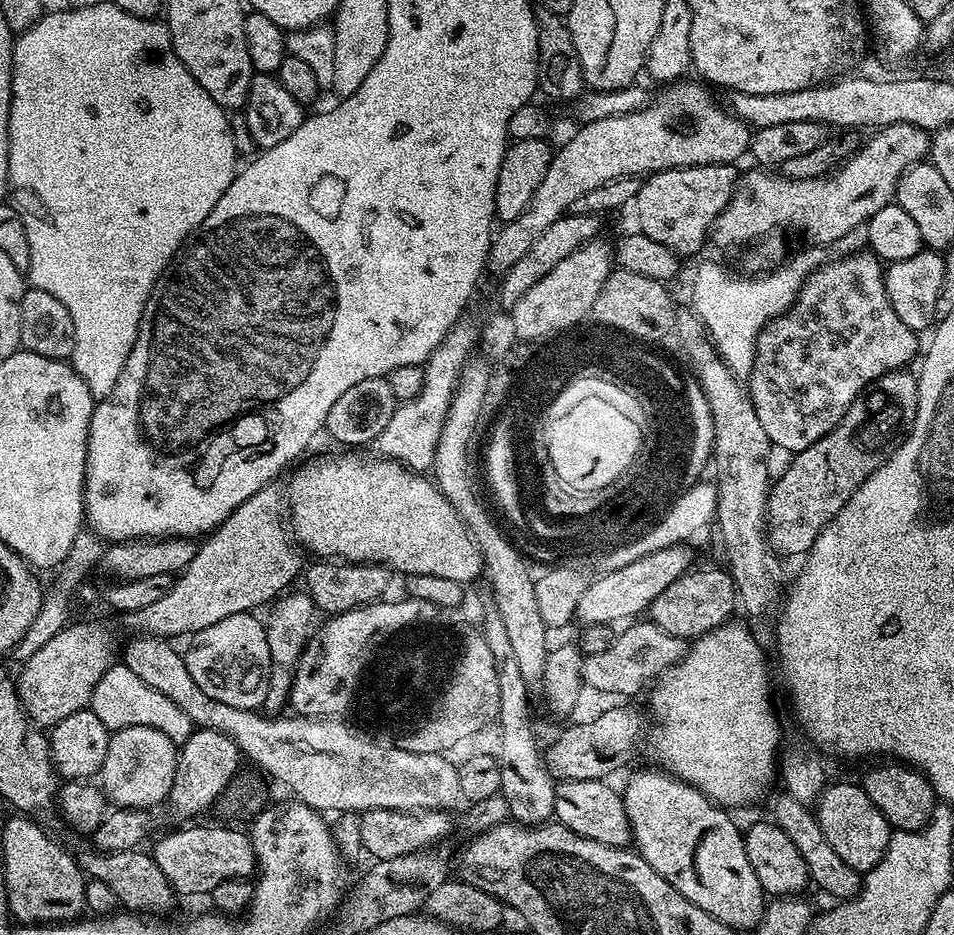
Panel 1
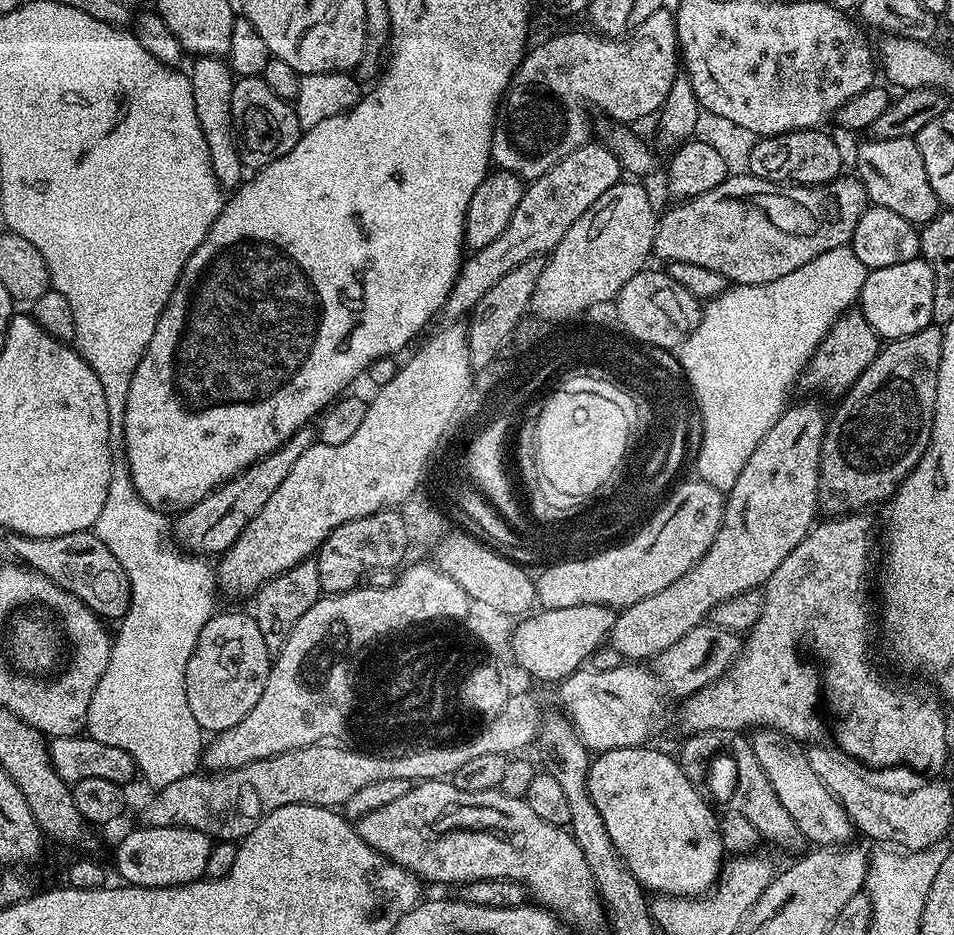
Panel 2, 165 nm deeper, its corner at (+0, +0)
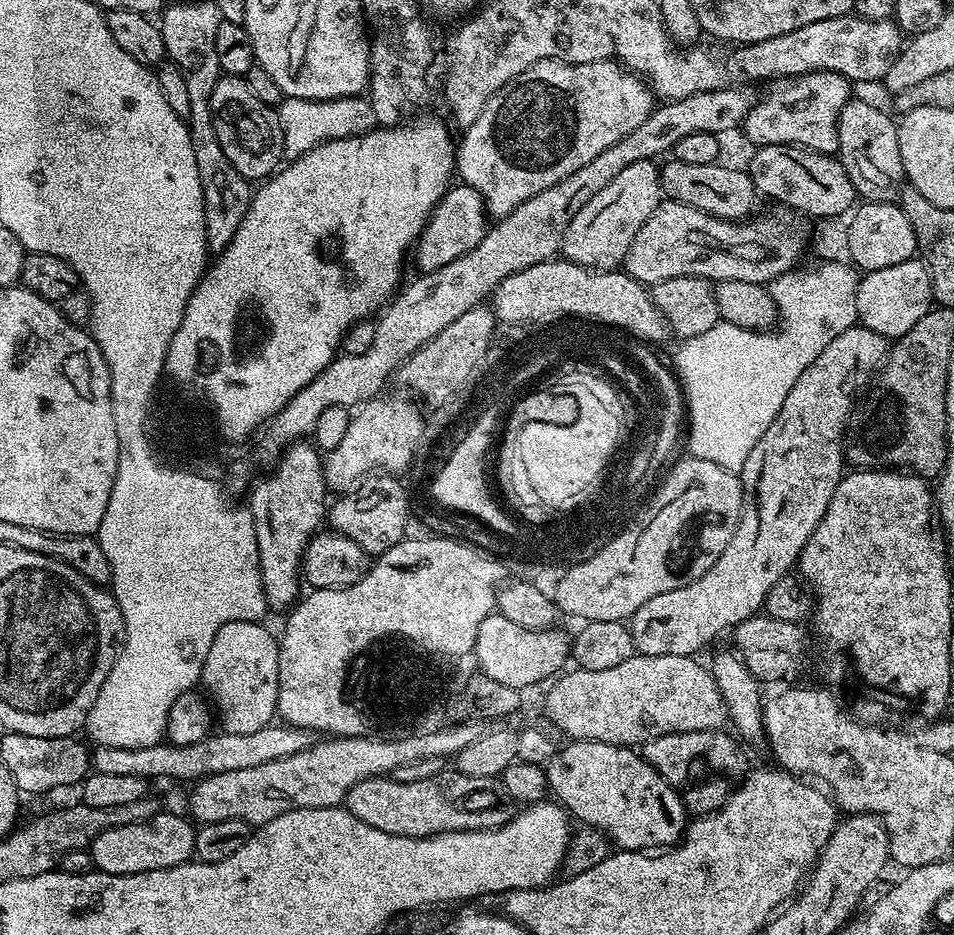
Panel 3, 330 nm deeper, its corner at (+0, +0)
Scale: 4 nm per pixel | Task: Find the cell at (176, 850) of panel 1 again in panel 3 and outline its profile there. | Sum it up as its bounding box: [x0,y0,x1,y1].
[90,810,196,874]

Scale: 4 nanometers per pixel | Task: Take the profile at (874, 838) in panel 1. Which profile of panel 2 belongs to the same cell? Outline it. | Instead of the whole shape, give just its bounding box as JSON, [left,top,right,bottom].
[751,727,854,846]

